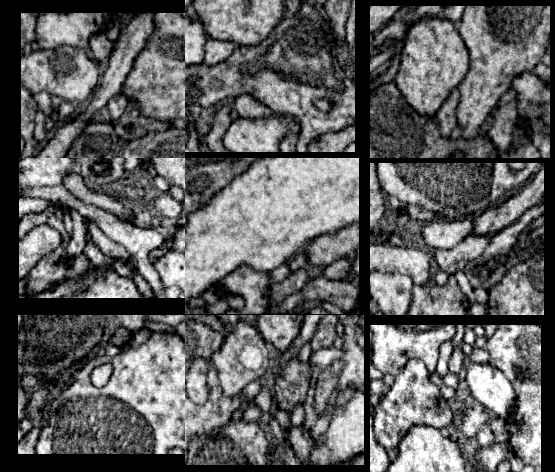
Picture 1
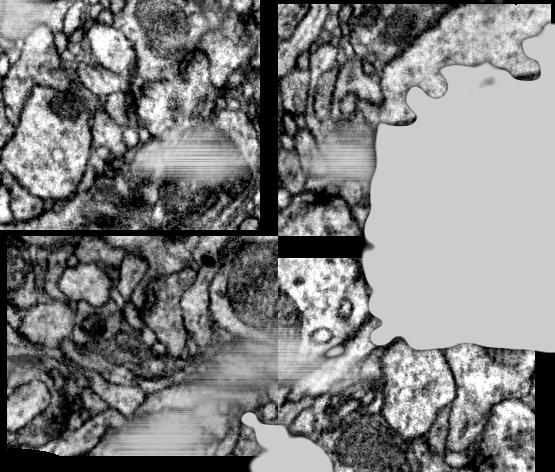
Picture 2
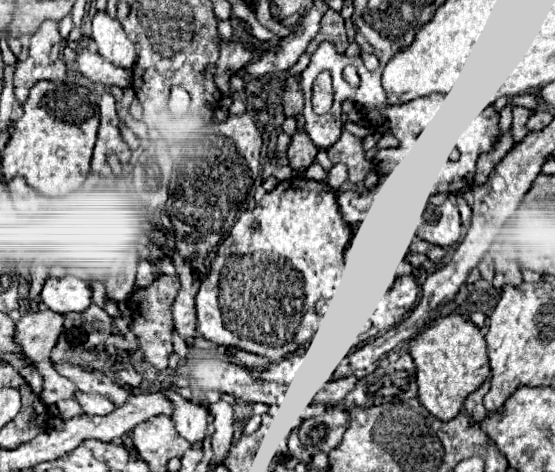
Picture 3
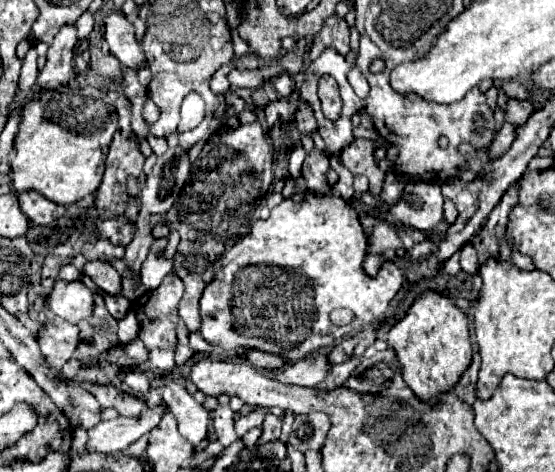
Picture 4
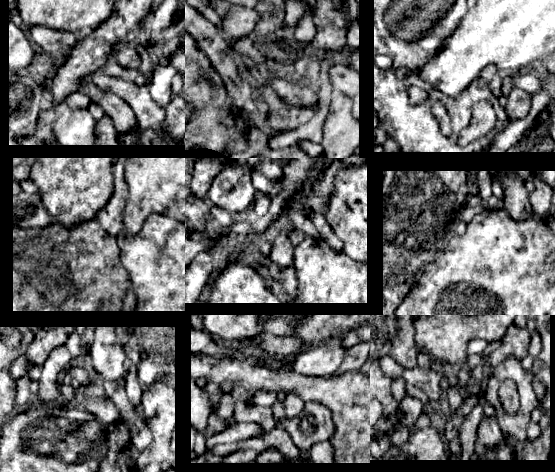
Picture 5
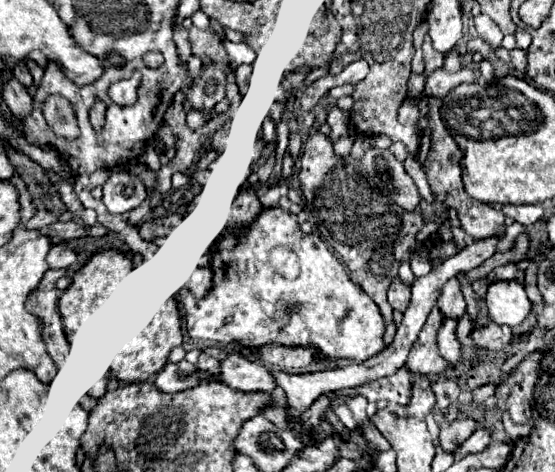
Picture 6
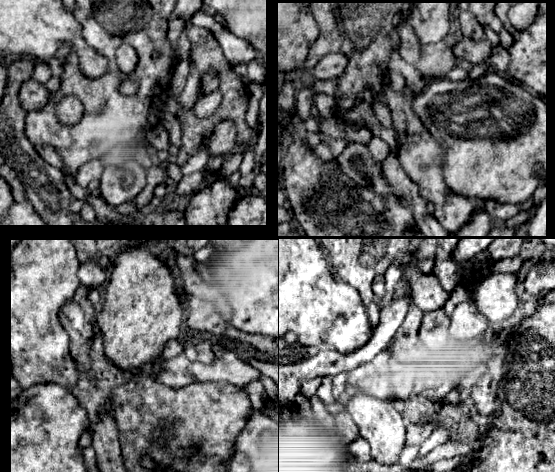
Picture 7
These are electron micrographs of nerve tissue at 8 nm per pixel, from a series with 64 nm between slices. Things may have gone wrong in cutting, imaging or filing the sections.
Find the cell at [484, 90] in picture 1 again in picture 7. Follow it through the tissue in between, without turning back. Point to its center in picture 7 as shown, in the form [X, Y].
[45, 269]

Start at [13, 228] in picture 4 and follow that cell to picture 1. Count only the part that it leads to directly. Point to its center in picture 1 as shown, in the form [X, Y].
[186, 42]

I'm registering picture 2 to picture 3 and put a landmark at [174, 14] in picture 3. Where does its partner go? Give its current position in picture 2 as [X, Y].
[171, 16]

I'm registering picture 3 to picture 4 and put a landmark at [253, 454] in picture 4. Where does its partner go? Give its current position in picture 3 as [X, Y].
[249, 451]

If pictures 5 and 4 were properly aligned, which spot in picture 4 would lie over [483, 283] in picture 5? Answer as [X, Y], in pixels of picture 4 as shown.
[285, 270]

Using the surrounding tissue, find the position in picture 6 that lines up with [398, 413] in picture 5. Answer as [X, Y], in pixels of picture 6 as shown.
[346, 118]

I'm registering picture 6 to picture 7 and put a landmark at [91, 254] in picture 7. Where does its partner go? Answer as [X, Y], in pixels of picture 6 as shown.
[62, 243]

